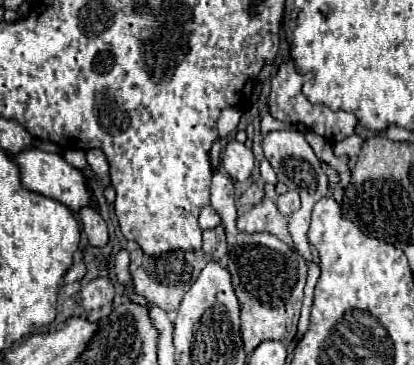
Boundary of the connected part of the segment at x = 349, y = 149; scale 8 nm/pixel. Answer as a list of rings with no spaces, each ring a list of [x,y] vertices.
[[[353,134],[353,136],[345,138],[343,142],[337,142],[337,144],[333,146],[333,152],[335,152],[335,156],[349,156],[349,158],[355,158],[355,156],[359,154],[359,150],[361,150],[361,144],[363,144],[363,140]]]

